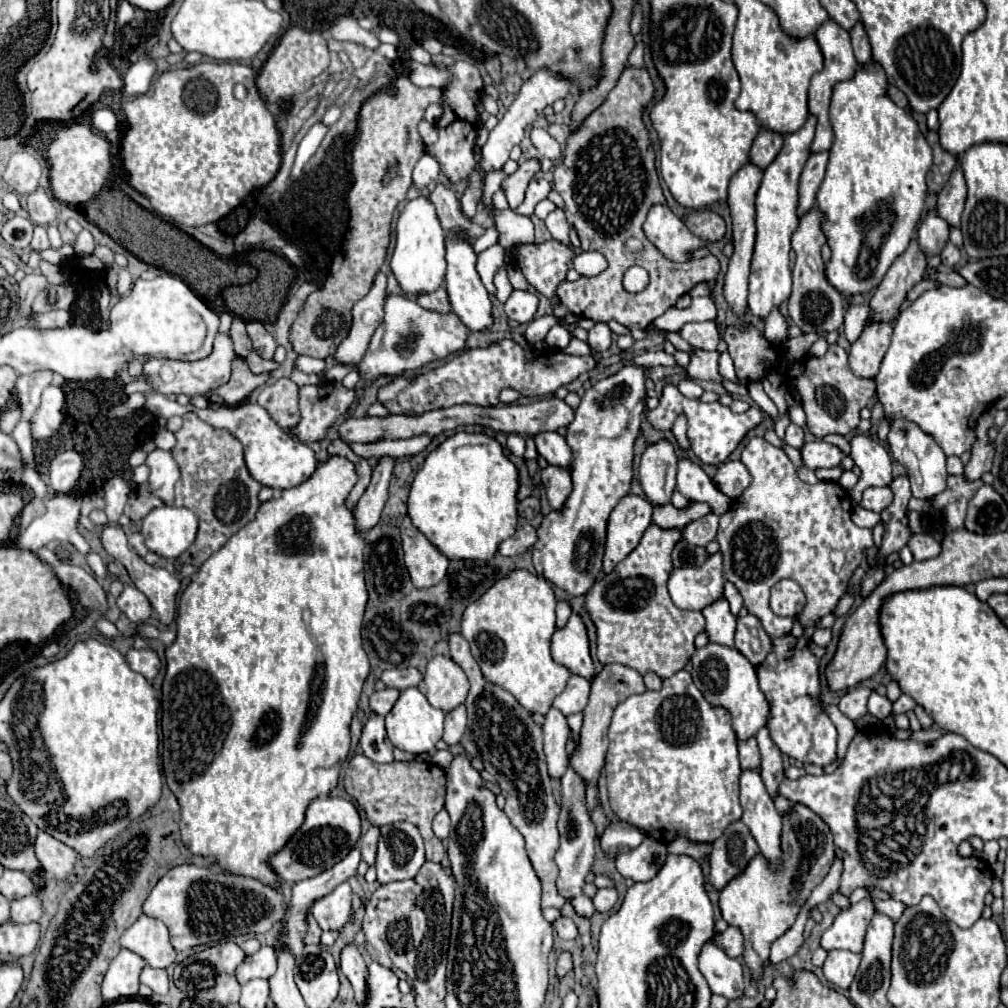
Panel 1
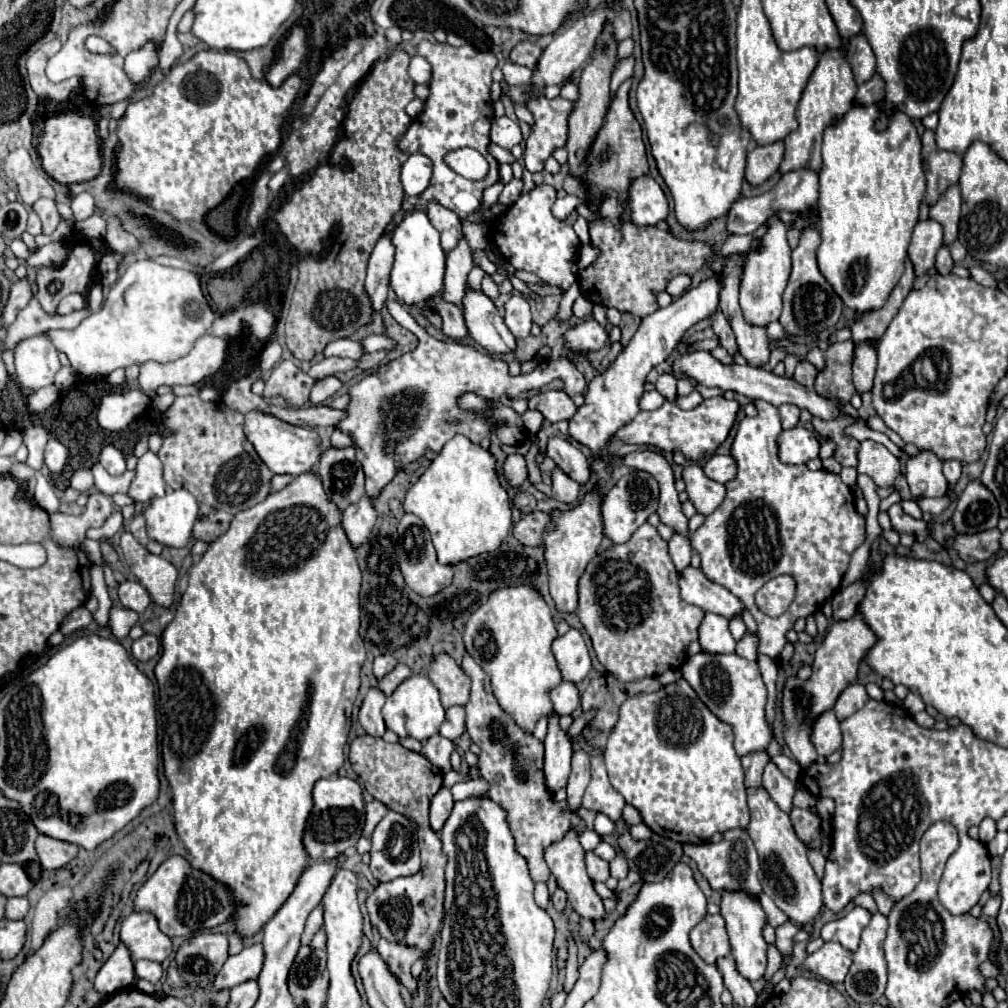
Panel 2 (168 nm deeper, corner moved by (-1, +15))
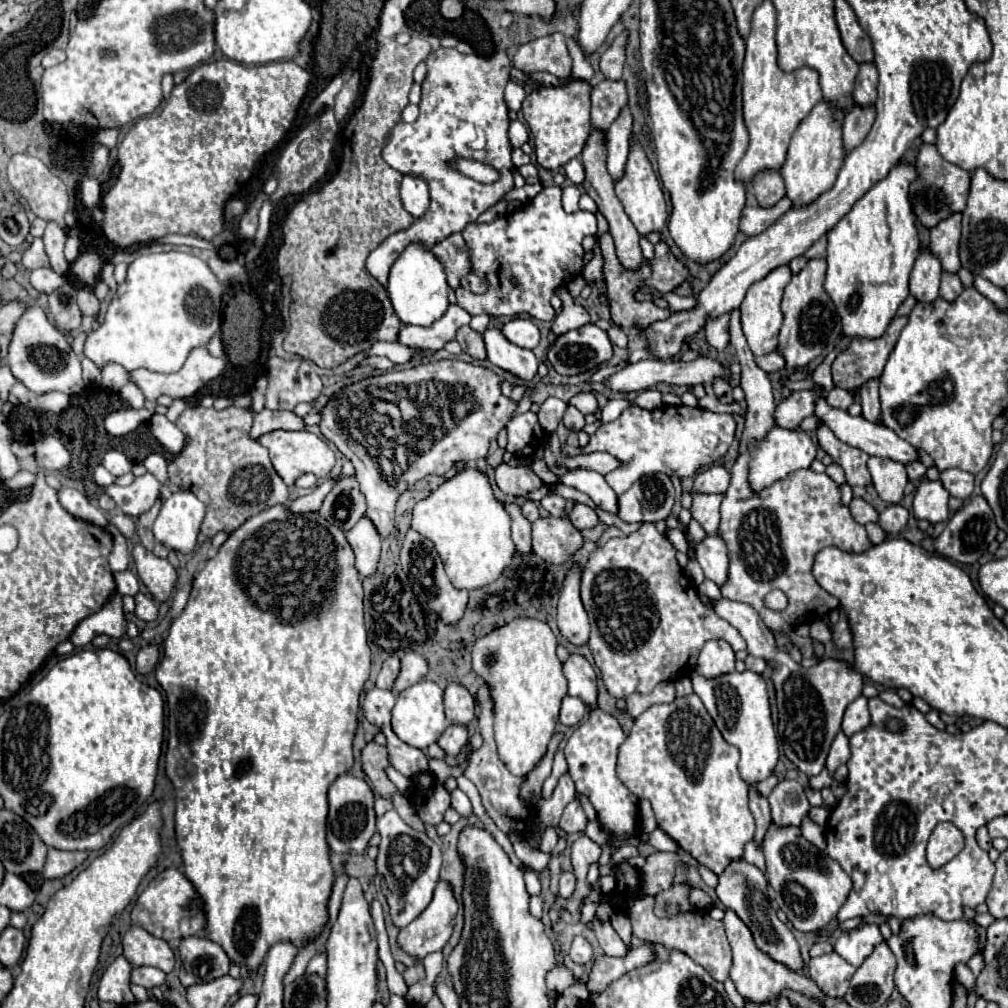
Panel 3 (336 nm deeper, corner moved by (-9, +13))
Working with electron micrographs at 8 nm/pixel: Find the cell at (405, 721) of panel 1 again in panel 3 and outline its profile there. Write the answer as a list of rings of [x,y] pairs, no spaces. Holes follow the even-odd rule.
[[[420,680],[418,684],[402,690],[396,698],[396,706],[392,710],[392,730],[394,734],[406,742],[408,746],[414,746],[418,750],[426,750],[430,744],[434,744],[440,734],[450,726],[450,722],[444,716],[444,704],[442,704],[444,690],[430,682],[430,680]]]

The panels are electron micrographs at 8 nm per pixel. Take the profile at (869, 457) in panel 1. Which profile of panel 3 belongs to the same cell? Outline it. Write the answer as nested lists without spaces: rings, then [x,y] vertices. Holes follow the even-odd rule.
[[[872,456],[868,460],[868,470],[872,474],[872,484],[878,496],[888,504],[900,504],[904,498],[904,486],[908,482],[906,468],[900,462]]]

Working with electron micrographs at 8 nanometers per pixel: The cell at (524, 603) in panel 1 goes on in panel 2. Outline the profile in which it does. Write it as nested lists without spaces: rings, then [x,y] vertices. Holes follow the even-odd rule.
[[[532,584],[522,586],[506,586],[490,592],[488,600],[476,608],[466,622],[464,630],[464,644],[466,650],[474,656],[474,660],[484,668],[484,672],[492,678],[492,690],[498,698],[500,706],[514,716],[516,724],[524,728],[526,732],[532,732],[540,716],[548,716],[552,712],[552,700],[550,690],[562,682],[562,674],[558,672],[558,662],[554,660],[554,654],[550,650],[554,638],[558,636],[556,624],[552,620],[550,608],[546,600],[542,598],[540,590]]]

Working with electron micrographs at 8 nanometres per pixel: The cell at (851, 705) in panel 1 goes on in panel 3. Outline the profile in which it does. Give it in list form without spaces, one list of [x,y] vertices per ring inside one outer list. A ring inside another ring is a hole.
[[[860,696],[846,708],[844,720],[842,720],[842,732],[850,738],[852,734],[856,734],[858,730],[864,730],[866,726],[870,726],[868,700],[864,696]]]

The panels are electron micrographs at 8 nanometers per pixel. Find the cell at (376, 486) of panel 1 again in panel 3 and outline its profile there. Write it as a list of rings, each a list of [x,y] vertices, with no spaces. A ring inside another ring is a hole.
[[[364,516],[360,522],[346,534],[348,544],[356,554],[356,568],[360,576],[372,576],[378,568],[380,558],[380,534],[376,532],[374,524]]]

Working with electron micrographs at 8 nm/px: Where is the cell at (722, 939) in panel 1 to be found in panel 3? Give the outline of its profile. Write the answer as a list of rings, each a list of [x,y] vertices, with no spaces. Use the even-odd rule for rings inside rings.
[[[644,896],[632,904],[632,908],[628,910],[628,916],[632,920],[632,932],[640,940],[656,942],[656,944],[666,946],[668,950],[684,952],[696,964],[700,964],[716,982],[724,982],[728,978],[730,964],[732,964],[732,952],[730,952],[730,944],[724,934],[724,924],[712,920],[708,912],[690,910],[690,912],[684,912],[672,918],[658,918],[654,916],[654,900],[646,900]]]

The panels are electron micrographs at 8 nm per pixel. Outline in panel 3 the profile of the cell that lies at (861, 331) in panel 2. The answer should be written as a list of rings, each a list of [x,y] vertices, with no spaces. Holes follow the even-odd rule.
[[[894,320],[878,340],[854,340],[832,362],[832,378],[844,390],[856,390],[872,378],[880,378],[884,364],[908,320]]]

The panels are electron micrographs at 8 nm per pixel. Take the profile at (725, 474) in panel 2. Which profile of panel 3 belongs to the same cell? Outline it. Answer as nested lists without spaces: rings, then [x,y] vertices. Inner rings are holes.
[[[714,464],[694,478],[692,494],[704,494],[704,492],[706,494],[724,494],[728,488],[728,482],[730,482],[730,472],[724,466]]]

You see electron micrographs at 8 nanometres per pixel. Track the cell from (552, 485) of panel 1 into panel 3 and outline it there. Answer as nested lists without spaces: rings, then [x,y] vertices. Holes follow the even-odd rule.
[[[576,504],[570,512],[568,512],[568,518],[572,520],[572,524],[578,528],[578,530],[590,530],[598,524],[598,516],[592,508],[588,508],[586,504]]]

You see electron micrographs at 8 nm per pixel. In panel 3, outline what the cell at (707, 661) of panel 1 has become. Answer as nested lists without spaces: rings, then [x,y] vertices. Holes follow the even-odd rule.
[[[750,670],[746,672],[732,672],[718,676],[714,680],[708,680],[700,674],[692,674],[692,684],[694,692],[700,696],[704,702],[708,714],[716,722],[722,738],[736,746],[740,752],[740,762],[738,770],[740,776],[746,784],[758,784],[766,780],[779,760],[778,735],[774,724],[772,724],[772,714],[770,714],[770,704],[768,704],[768,692],[766,684],[760,674],[754,674]]]

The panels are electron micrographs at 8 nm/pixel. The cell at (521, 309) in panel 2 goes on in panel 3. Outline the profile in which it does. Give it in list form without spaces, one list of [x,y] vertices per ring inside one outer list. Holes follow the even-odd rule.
[[[514,318],[506,322],[502,326],[502,334],[506,336],[506,340],[514,342],[520,348],[528,348],[528,350],[536,348],[540,340],[540,332],[536,324],[532,324],[528,318]]]

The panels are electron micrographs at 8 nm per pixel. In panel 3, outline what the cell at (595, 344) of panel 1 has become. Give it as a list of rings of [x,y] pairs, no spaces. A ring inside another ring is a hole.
[[[584,324],[560,334],[546,352],[546,360],[562,376],[574,376],[612,358],[612,344],[596,324]]]

